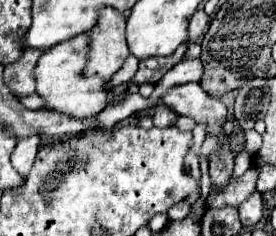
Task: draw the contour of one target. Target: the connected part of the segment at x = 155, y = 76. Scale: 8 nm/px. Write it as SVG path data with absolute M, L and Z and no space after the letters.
M183 43L183 45L177 47L175 53L167 55L167 57L141 59L141 63L139 63L139 71L135 73L133 81L139 83L139 85L141 85L141 83L153 83L153 85L157 85L157 83L161 81L161 77L163 77L171 67L175 67L175 65L183 59L185 49L187 49L187 45Z

